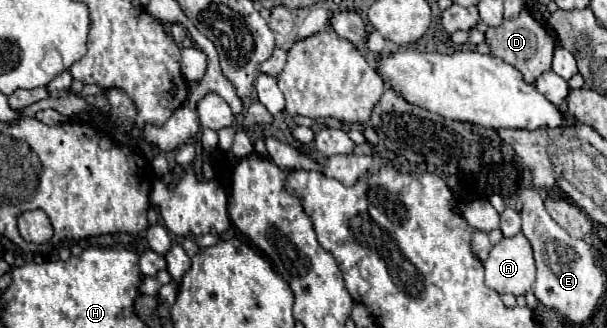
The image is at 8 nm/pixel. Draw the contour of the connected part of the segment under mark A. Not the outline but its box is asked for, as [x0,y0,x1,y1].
[484,234,536,296]

